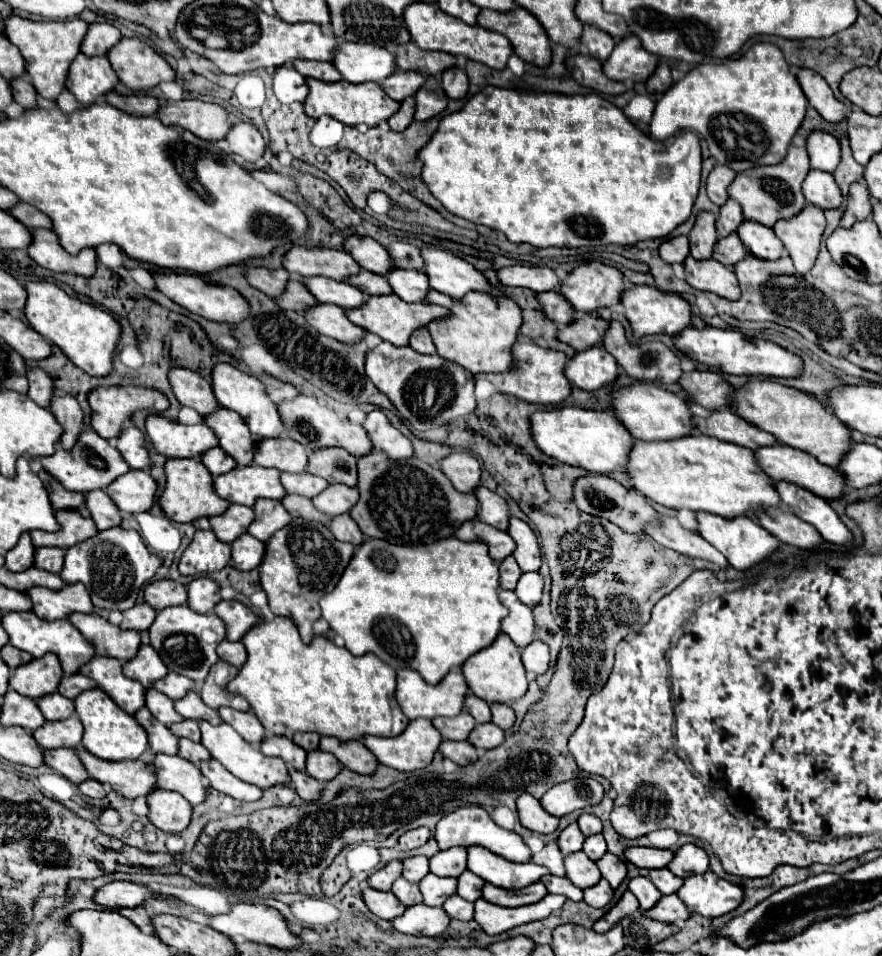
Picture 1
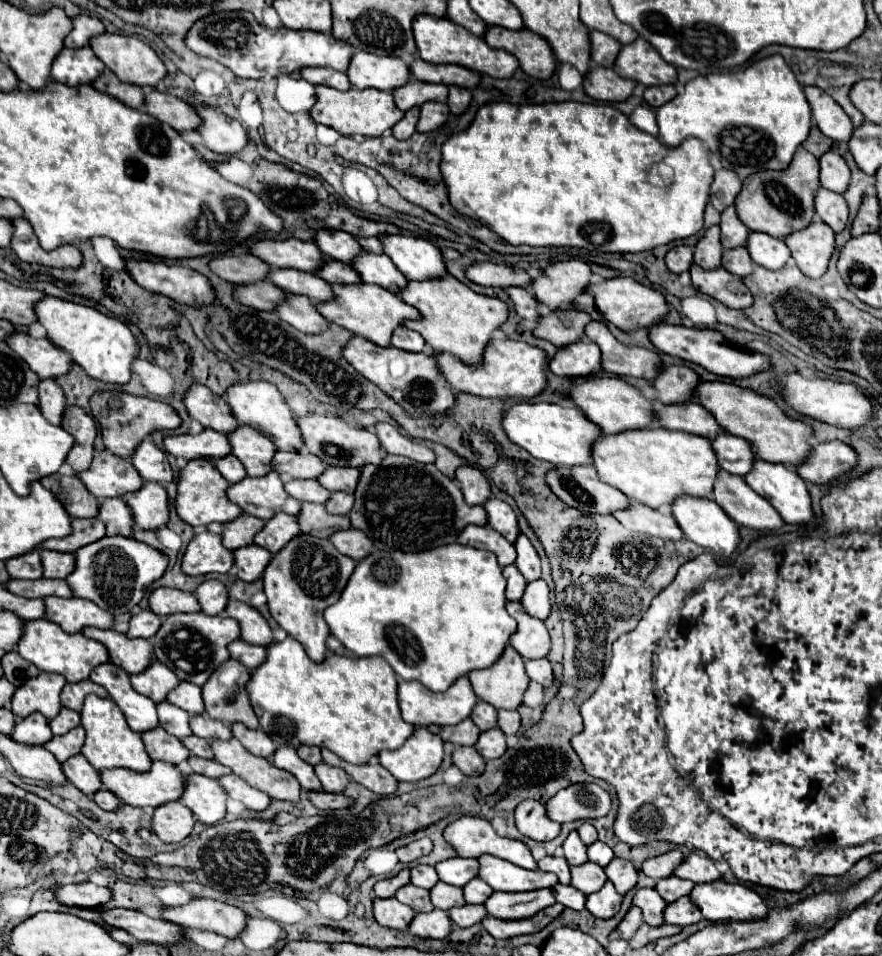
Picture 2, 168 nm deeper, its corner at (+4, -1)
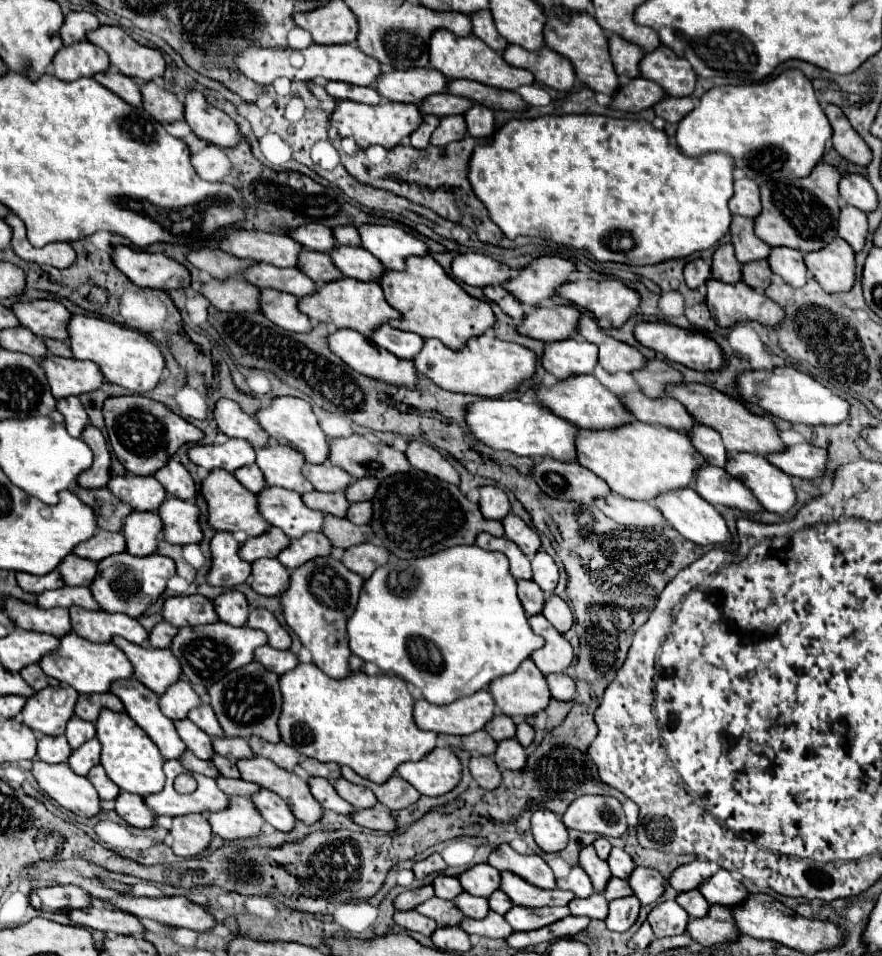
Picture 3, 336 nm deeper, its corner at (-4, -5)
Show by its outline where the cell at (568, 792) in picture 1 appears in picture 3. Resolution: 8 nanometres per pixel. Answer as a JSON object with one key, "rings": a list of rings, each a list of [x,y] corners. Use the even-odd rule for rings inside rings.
{"rings":[[[578,797],[570,803],[562,821],[568,829],[598,833],[600,837],[622,837],[628,831],[622,805],[614,797]]]}

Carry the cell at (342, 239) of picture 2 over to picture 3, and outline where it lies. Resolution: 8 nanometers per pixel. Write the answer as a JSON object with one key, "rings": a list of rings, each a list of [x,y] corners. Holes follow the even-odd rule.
{"rings":[[[322,223],[300,225],[298,229],[294,229],[294,233],[288,233],[288,235],[294,241],[298,241],[302,247],[312,249],[312,251],[320,251],[320,253],[328,253],[334,247],[338,247],[338,243],[332,237],[332,231]]]}

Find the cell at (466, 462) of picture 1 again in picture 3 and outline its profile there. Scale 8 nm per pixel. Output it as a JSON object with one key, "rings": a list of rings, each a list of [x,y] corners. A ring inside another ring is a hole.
{"rings":[[[488,485],[480,489],[480,511],[486,519],[502,521],[510,513],[510,501],[502,489]]]}

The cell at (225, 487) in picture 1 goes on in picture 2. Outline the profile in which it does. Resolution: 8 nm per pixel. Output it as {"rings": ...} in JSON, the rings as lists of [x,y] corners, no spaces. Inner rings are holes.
{"rings":[[[270,471],[262,477],[244,477],[242,481],[232,483],[226,495],[244,513],[250,513],[258,519],[270,519],[278,511],[298,515],[300,509],[300,501],[294,501],[284,491],[282,479],[276,471]]]}

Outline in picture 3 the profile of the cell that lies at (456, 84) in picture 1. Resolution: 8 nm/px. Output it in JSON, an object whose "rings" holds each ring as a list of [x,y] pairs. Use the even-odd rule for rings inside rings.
{"rings":[[[474,103],[474,107],[464,115],[468,123],[468,133],[472,137],[484,137],[490,139],[496,133],[496,121],[494,121],[494,111],[486,109],[484,105]]]}

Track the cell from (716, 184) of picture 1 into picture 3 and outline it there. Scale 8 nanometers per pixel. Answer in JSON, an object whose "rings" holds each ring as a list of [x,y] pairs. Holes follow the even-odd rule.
{"rings":[[[744,177],[734,181],[734,197],[730,199],[730,211],[732,215],[742,215],[742,217],[758,217],[762,213],[760,205],[760,191],[756,181]]]}

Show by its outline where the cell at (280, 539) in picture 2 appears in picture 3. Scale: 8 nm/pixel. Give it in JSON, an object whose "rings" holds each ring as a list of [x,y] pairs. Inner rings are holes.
{"rings":[[[306,533],[302,539],[294,539],[292,545],[278,555],[278,561],[292,571],[302,565],[302,561],[310,561],[310,557],[322,557],[330,553],[332,545],[324,533]]]}

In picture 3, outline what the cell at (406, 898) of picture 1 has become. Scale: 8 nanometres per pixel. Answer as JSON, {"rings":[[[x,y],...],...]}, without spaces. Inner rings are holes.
{"rings":[[[432,897],[426,903],[418,905],[416,911],[426,917],[432,917],[438,923],[438,927],[454,927],[460,925],[464,919],[464,915],[456,909],[452,901],[442,901],[438,897]]]}

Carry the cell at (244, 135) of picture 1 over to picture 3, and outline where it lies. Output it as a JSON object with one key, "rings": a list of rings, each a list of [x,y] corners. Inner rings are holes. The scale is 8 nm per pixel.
{"rings":[[[200,91],[186,93],[184,119],[192,127],[192,131],[206,143],[232,147],[240,139],[236,123],[224,111],[210,105]]]}

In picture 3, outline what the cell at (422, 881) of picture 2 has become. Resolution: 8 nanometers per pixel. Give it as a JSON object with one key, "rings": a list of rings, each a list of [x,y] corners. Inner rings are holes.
{"rings":[[[438,875],[434,879],[434,891],[436,891],[436,897],[446,899],[446,901],[454,901],[460,893],[464,893],[460,881],[456,877],[448,877],[448,875]]]}

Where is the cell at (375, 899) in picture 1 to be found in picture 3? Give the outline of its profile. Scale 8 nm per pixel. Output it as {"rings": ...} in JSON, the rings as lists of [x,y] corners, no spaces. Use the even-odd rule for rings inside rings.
{"rings":[[[396,911],[396,913],[394,913],[394,921],[396,921],[400,927],[404,927],[404,929],[408,929],[408,931],[422,933],[422,935],[426,935],[426,937],[430,937],[430,935],[438,929],[438,925],[436,925],[434,919],[424,917],[424,915],[420,915],[418,911]]]}

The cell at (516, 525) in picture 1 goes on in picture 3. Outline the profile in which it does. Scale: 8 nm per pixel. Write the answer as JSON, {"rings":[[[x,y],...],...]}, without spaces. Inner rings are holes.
{"rings":[[[538,551],[532,559],[532,571],[534,571],[534,581],[540,585],[540,589],[546,593],[546,595],[552,595],[552,591],[556,589],[558,585],[558,565],[554,563],[554,559],[544,553],[544,551]]]}

